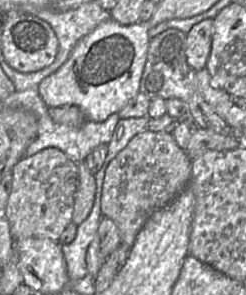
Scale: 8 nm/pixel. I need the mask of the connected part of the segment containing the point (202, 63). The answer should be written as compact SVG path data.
M205 19L194 25L186 34L186 59L197 71L206 67L211 52L213 19Z

